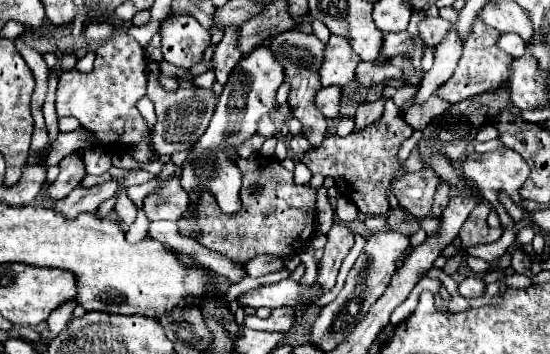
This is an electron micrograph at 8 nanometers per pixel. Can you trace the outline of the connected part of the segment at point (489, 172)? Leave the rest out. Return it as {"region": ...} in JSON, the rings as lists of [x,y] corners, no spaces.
{"region":[[[500,147],[486,153],[472,151],[460,161],[460,171],[488,199],[492,199],[496,191],[504,191],[510,197],[518,197],[520,187],[530,175],[530,167],[526,165],[524,157],[508,147]]]}

